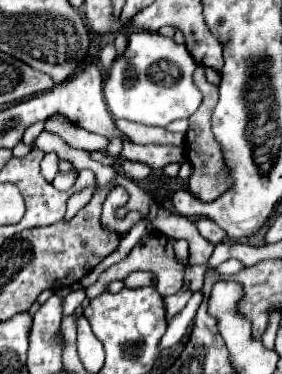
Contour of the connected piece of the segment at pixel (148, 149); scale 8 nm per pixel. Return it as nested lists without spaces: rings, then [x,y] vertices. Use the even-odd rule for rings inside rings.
[[[122,138],[122,158],[144,162],[154,170],[160,170],[168,164],[184,164],[186,156],[182,148],[176,146],[134,146],[130,140]]]

